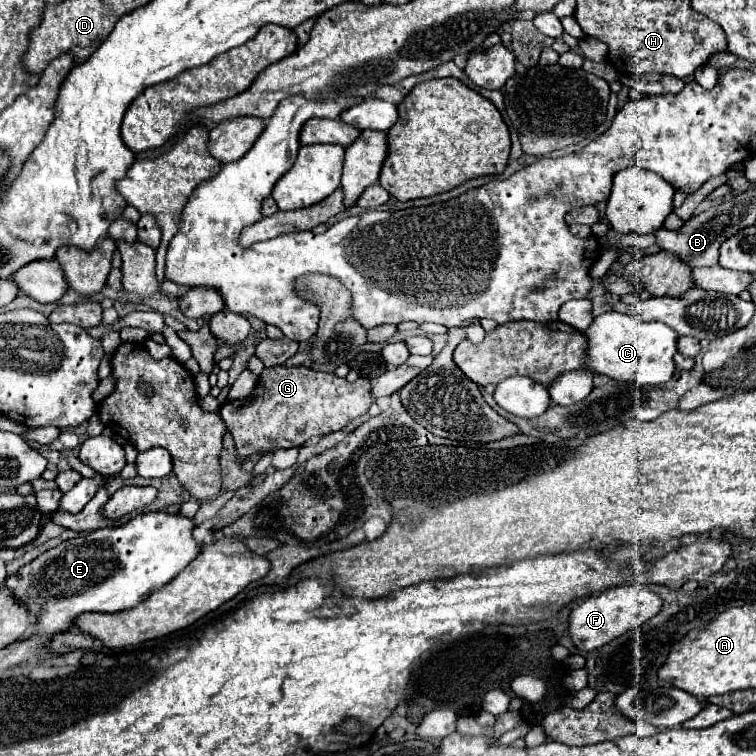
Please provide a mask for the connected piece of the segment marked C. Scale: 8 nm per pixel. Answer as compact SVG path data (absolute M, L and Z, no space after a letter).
M606 312L594 318L594 322L584 330L588 348L588 368L596 374L604 374L618 382L636 382L658 386L666 384L674 374L674 354L678 334L662 322L644 322L632 314Z

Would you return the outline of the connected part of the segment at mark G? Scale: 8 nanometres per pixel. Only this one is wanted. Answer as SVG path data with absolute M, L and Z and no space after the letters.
M274 366L264 368L248 398L228 400L220 408L220 416L234 438L236 456L244 460L280 448L300 448L314 436L342 430L354 418L366 414L372 404L370 388L368 378L350 384L346 378L306 366Z

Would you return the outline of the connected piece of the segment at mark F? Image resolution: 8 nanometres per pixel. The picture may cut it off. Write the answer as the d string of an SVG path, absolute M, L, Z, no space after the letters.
M616 586L600 594L592 594L582 604L578 604L570 614L570 638L578 650L596 650L624 632L648 622L662 608L662 600L646 586Z

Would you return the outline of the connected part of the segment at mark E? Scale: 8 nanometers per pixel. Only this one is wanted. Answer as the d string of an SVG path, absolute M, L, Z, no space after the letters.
M144 512L130 518L126 524L116 528L102 528L90 532L88 536L78 536L74 540L62 542L60 546L44 552L34 562L22 566L14 576L8 578L6 586L14 590L16 598L28 606L28 610L38 614L36 630L38 636L54 636L54 632L66 632L74 624L74 618L82 612L100 610L104 614L122 612L138 606L144 598L148 598L154 590L168 584L184 566L188 566L202 544L194 540L192 530L196 528L194 518L170 512Z

